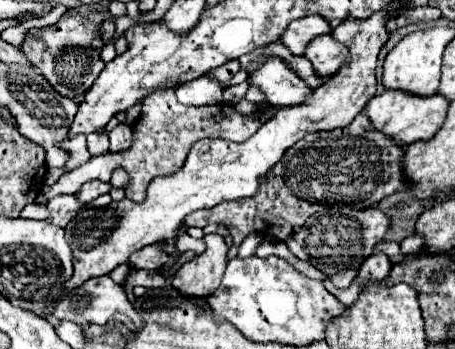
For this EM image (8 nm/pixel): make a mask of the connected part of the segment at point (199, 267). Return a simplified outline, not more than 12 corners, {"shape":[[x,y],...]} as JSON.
{"shape":[[204,236],[206,252],[186,262],[172,286],[206,300],[228,264],[222,236]]}

